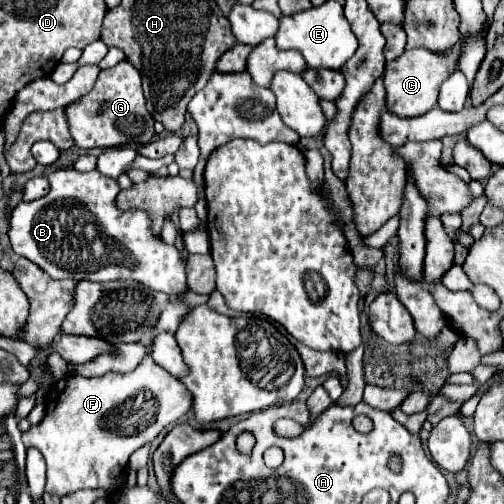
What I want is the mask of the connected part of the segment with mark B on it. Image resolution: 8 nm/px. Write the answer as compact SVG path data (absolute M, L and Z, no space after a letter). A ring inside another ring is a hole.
M72 168L56 170L48 174L50 192L44 198L32 202L20 202L10 216L10 244L18 256L24 256L38 264L52 278L72 278L72 280L106 280L130 279L142 282L152 290L166 294L176 294L186 290L184 262L176 246L164 244L160 238L152 236L148 214L142 210L120 212L114 206L114 200L120 192L114 178L106 178L100 172L76 172Z

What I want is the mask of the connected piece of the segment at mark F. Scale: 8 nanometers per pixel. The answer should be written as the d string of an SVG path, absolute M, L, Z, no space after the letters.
M148 354L130 374L104 374L98 378L72 374L58 380L46 402L46 416L40 424L34 424L30 430L22 432L22 442L26 448L38 448L46 460L46 492L56 496L66 496L82 488L102 488L106 492L114 492L118 488L118 478L128 466L130 454L152 442L164 426L182 418L190 410L190 404L192 396L184 384L160 368Z

